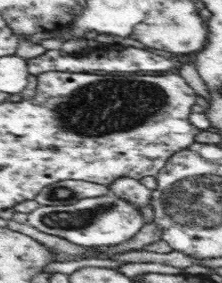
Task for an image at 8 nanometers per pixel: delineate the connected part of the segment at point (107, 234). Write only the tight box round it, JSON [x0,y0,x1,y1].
[26,194,145,248]

